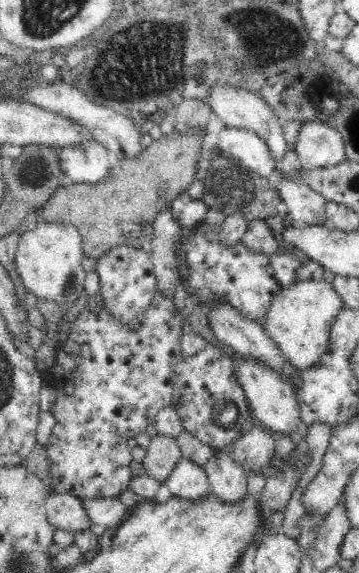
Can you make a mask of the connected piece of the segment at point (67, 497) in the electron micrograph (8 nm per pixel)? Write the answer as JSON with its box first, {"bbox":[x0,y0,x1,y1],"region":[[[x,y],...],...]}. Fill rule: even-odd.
{"bbox":[46,492,93,533],"region":[[[50,492],[46,501],[46,513],[54,530],[79,533],[87,531],[93,525],[81,499],[67,493]]]}

